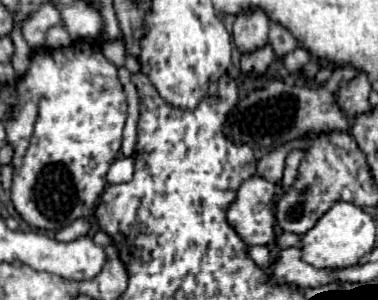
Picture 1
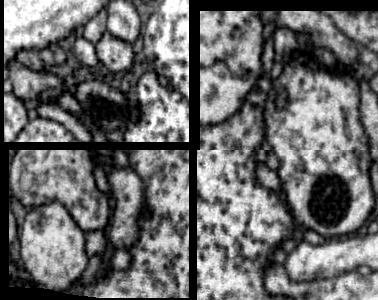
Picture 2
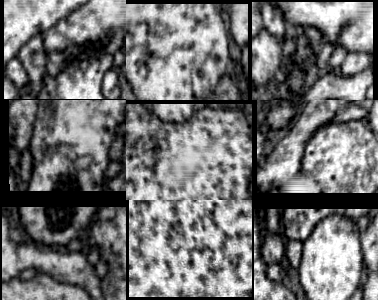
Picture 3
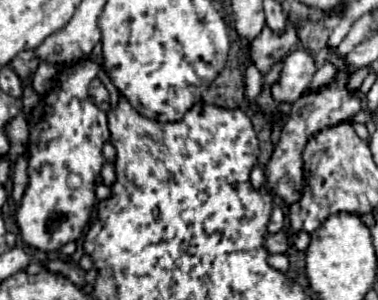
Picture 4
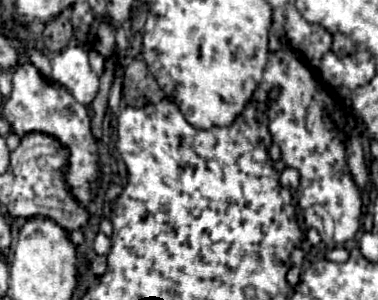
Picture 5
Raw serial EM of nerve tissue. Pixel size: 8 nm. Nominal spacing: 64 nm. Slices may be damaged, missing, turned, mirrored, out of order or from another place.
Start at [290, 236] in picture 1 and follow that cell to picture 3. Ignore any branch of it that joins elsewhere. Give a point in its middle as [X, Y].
[295, 250]

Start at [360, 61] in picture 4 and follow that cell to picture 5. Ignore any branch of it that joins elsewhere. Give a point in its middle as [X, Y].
[1, 55]

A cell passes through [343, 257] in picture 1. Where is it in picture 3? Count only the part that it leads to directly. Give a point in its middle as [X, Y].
[330, 265]

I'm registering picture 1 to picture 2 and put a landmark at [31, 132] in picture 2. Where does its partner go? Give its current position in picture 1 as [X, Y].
[352, 145]

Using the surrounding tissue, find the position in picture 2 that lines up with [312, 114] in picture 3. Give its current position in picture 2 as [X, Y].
[76, 108]

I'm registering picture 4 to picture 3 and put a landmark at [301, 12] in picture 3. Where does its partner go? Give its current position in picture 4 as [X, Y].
[302, 16]

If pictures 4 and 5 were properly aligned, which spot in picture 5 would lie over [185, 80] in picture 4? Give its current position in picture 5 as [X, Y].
[180, 77]

